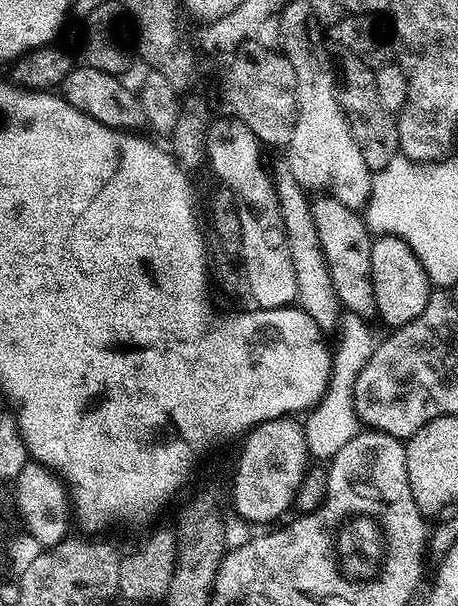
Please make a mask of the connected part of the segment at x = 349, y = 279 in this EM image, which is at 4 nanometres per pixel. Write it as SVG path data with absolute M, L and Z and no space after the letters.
M329 195L315 196L310 206L312 219L316 219L316 232L320 234L320 247L324 251L328 275L332 275L332 287L341 308L365 319L373 318L376 313L376 295L372 291L370 272L374 241L363 214L359 210L344 207L344 203Z

